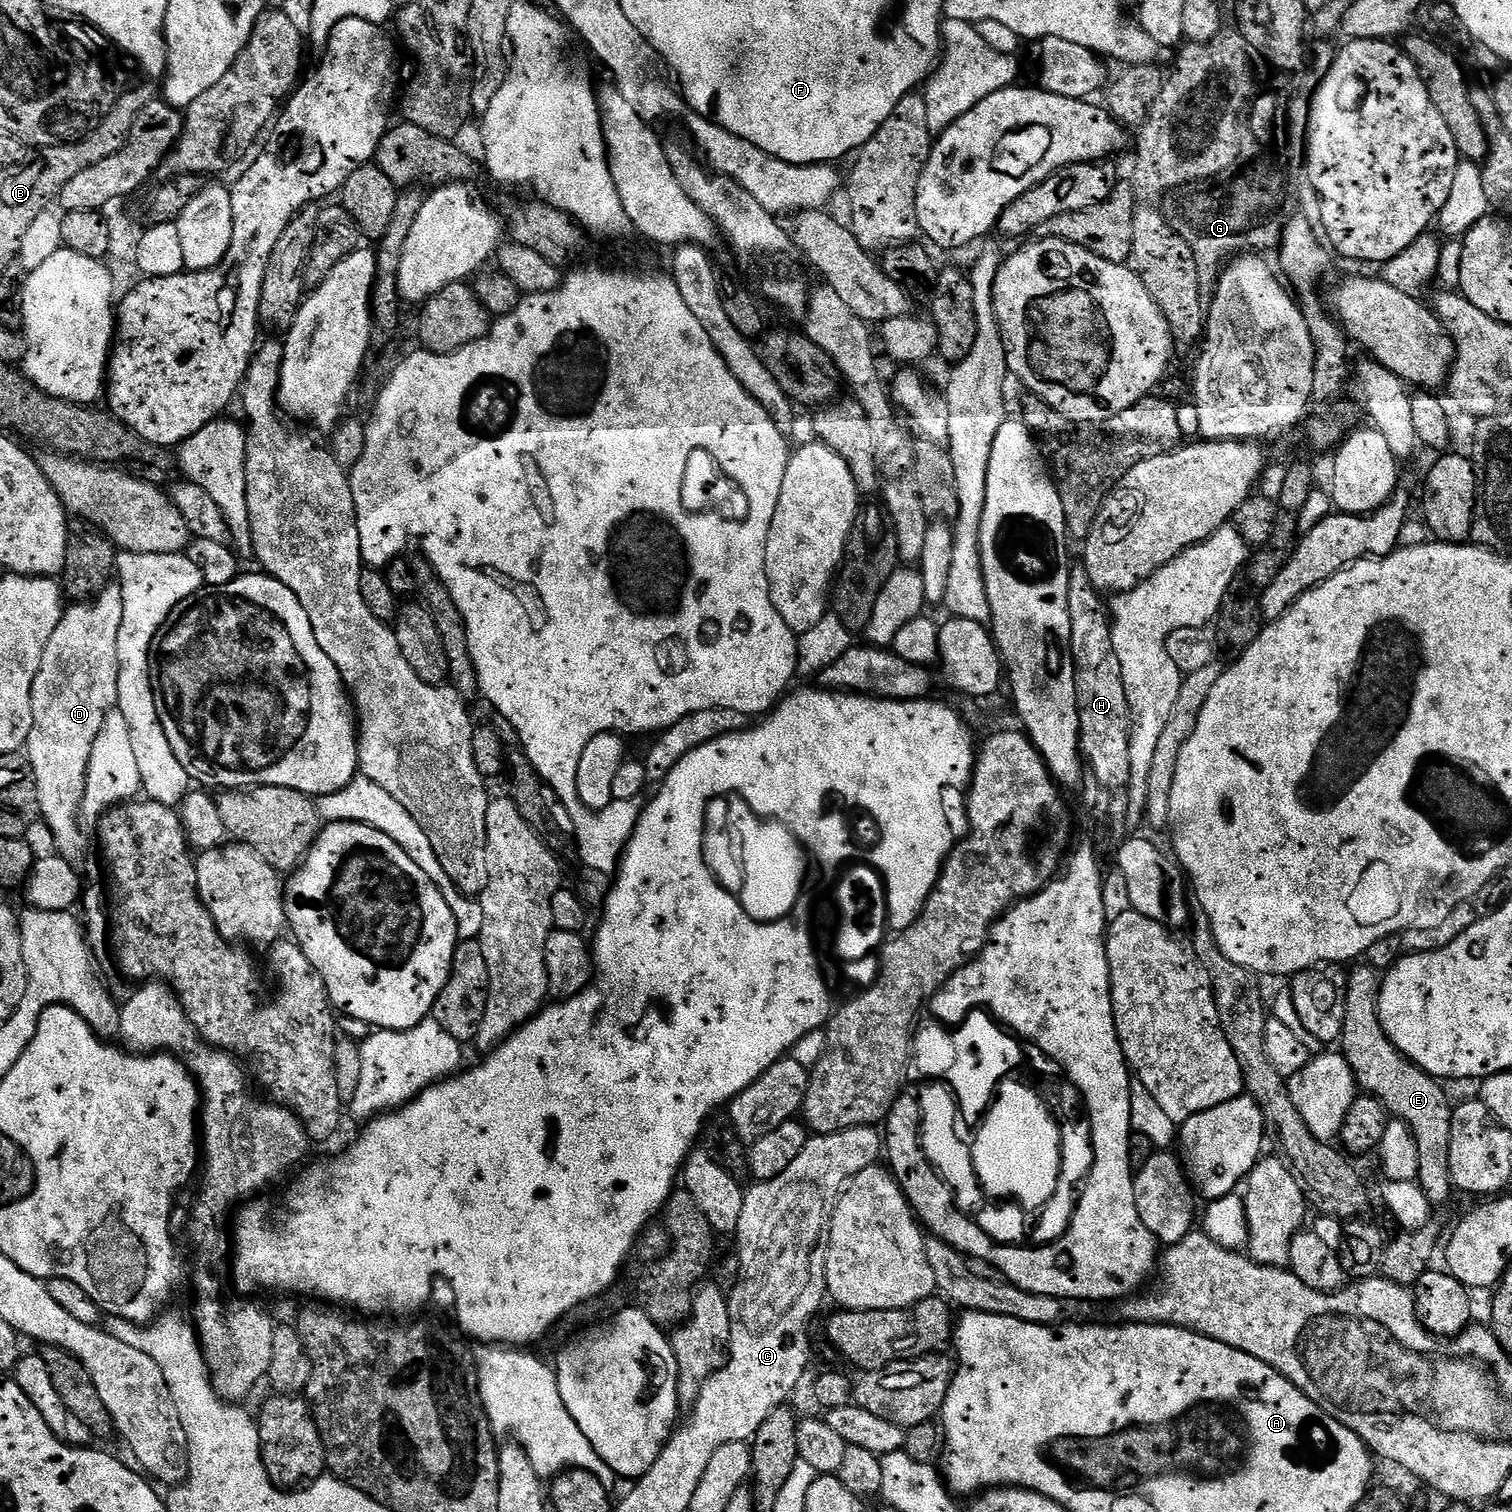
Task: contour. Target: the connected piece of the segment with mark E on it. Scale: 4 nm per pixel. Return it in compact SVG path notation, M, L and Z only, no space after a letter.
M1361 966L1353 972L1349 971L1347 978L1346 1022L1342 1026L1342 1034L1338 1041L1342 1054L1346 1062L1350 1062L1350 1070L1356 1075L1359 1091L1369 1096L1377 1096L1389 1114L1410 1126L1412 1137L1418 1142L1419 1186L1428 1195L1429 1204L1444 1204L1454 1196L1448 1161L1453 1101L1448 1101L1448 1096L1444 1093L1445 1085L1437 1077L1428 1075L1417 1064L1407 1060L1382 1030L1382 980L1376 969Z

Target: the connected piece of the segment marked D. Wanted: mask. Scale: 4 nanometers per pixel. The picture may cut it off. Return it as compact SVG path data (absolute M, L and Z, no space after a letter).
M113 582L97 592L87 602L76 602L65 611L58 622L46 650L42 654L42 666L34 678L34 690L30 698L32 707L32 729L28 735L26 755L30 766L34 766L34 778L38 782L38 802L43 823L48 823L52 831L55 851L63 860L73 866L79 865L88 840L80 829L84 791L90 766L90 754L94 750L94 738L102 730L102 722L117 707L118 698L118 630L122 626L122 590L119 583Z

